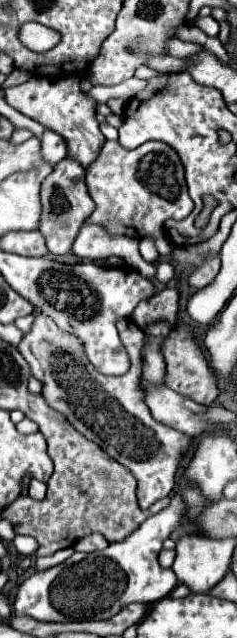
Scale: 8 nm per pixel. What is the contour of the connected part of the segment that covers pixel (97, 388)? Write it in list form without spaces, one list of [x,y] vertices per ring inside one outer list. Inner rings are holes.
[[[36,314],[32,328],[28,334],[24,334],[18,350],[28,362],[32,376],[44,382],[42,396],[46,402],[64,414],[68,422],[88,440],[98,444],[110,458],[126,466],[136,476],[138,504],[146,512],[152,502],[170,496],[176,482],[176,472],[184,454],[192,446],[192,438],[164,426],[162,422],[154,422],[144,402],[146,390],[142,388],[142,350],[148,340],[142,328],[138,328],[130,318],[122,318],[118,320],[118,334],[132,362],[130,372],[120,378],[98,374],[86,360],[80,340],[58,330],[58,326],[46,314]]]

